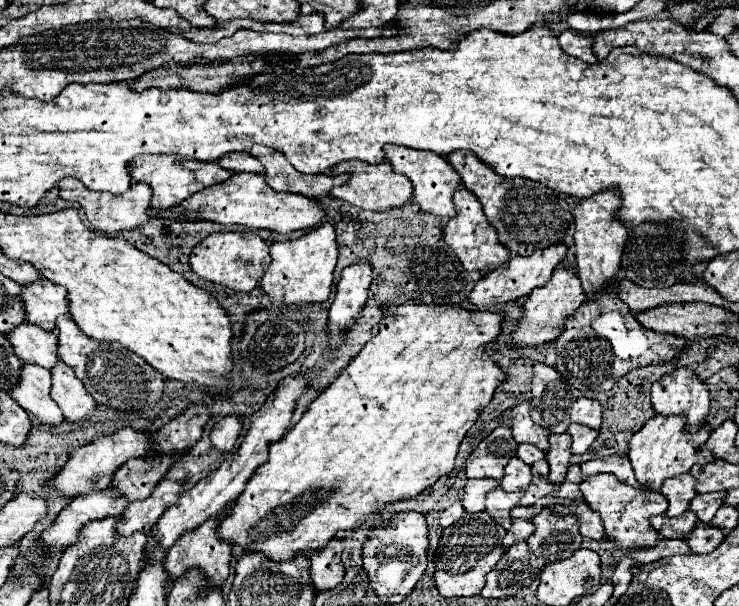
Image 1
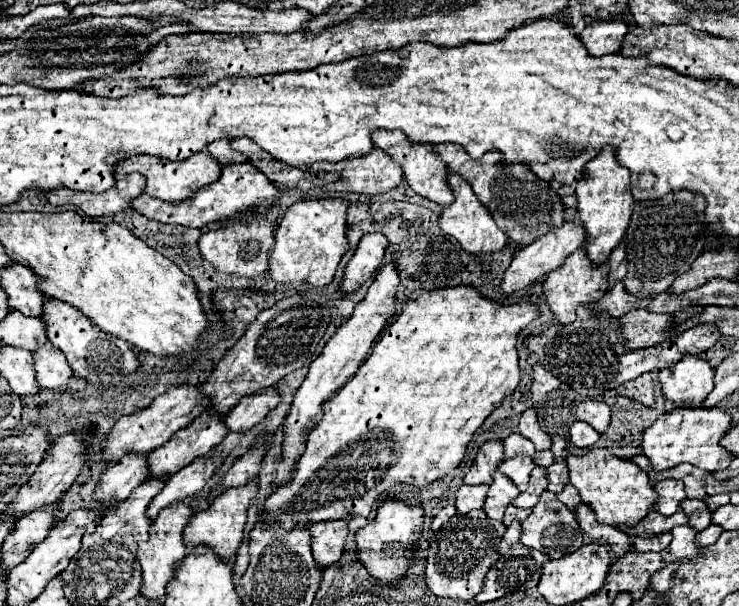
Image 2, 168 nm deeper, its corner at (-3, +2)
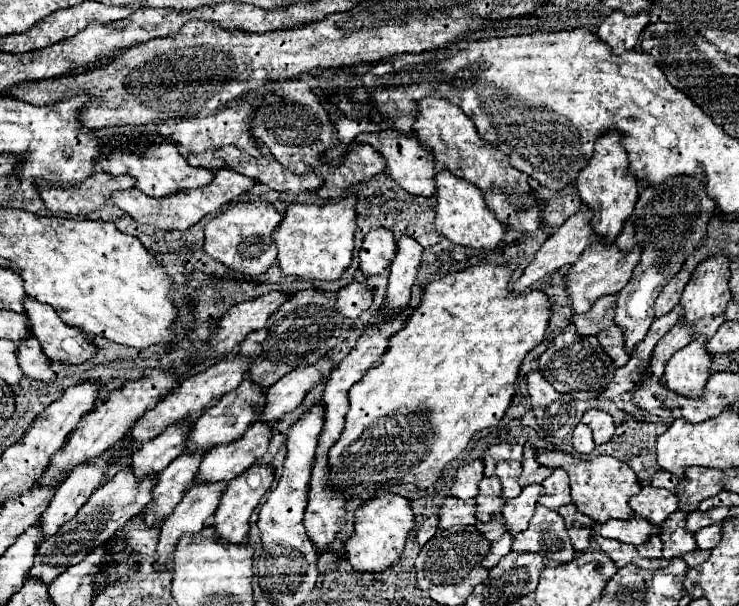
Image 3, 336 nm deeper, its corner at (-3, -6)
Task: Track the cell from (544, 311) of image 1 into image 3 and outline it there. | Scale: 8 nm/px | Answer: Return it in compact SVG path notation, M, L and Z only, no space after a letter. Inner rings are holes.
M594 244L586 248L580 258L568 268L566 272L566 292L570 294L570 308L572 314L586 314L594 300L606 296L606 294L618 294L626 282L632 276L634 266L638 264L638 250L632 248L630 252L622 252L616 248L616 244L606 246L606 244Z

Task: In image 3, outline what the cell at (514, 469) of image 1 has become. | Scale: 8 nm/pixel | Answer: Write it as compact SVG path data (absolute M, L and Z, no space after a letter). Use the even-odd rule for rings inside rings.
M500 462L496 466L496 476L500 478L502 482L502 494L504 498L514 498L520 494L520 484L518 484L518 478L522 474L522 464L520 462Z

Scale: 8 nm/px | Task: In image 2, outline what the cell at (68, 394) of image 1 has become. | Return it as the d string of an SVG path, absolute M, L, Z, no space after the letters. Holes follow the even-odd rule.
M46 342L46 346L42 346L42 350L36 350L32 356L34 356L36 380L42 388L52 388L52 390L66 388L72 370L64 354L58 348L54 348L52 342Z

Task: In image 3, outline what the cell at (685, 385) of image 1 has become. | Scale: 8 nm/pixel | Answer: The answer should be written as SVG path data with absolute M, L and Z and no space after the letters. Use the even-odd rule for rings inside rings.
M694 338L686 348L678 350L666 364L664 382L666 386L686 398L700 398L706 392L706 382L710 378L710 354L706 352L706 338Z

